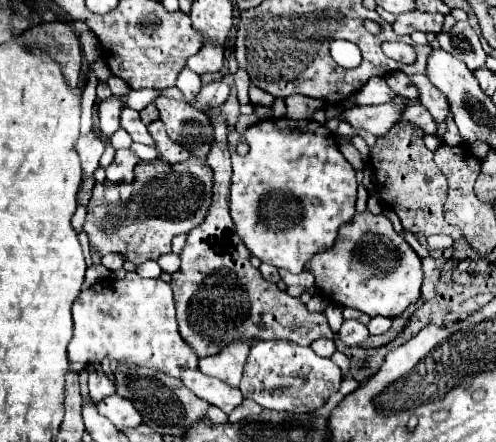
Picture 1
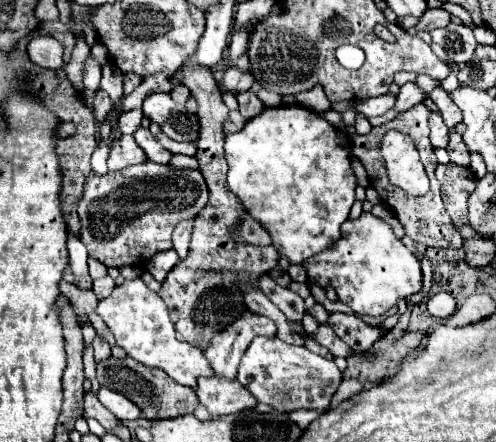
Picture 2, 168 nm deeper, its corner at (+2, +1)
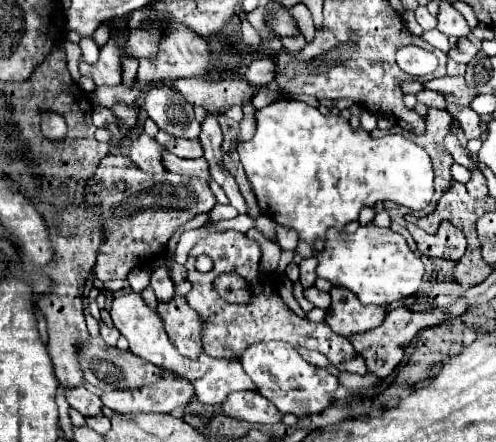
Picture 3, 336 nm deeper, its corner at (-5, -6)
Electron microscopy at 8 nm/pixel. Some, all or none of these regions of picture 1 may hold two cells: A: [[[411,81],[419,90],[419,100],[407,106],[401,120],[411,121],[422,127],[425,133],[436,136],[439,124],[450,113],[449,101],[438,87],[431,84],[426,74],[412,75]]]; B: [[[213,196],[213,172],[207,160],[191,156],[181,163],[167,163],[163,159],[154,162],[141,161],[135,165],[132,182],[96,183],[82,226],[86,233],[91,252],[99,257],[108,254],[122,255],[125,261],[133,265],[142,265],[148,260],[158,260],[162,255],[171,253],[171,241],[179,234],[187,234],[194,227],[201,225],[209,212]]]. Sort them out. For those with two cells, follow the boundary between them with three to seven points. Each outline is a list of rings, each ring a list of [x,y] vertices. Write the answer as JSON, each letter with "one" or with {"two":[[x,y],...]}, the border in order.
{"A":{"two":[[417,101],[428,112],[438,124]]},"B":"one"}

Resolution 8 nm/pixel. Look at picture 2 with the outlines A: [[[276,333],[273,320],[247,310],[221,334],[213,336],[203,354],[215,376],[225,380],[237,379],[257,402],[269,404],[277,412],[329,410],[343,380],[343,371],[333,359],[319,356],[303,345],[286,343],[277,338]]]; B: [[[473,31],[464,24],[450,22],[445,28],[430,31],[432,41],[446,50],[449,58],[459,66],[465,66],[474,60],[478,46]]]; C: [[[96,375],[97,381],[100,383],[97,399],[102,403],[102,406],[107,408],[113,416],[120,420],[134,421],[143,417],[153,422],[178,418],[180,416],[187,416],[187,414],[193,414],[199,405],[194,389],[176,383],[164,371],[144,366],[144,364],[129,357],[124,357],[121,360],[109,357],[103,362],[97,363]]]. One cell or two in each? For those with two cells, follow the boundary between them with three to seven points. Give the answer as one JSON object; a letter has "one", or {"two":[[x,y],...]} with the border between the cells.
{"A":{"two":[[275,337],[257,336],[247,346],[237,367],[237,378]]},"B":"one","C":{"two":[[100,387],[105,386],[125,395],[139,409],[141,416]]}}

